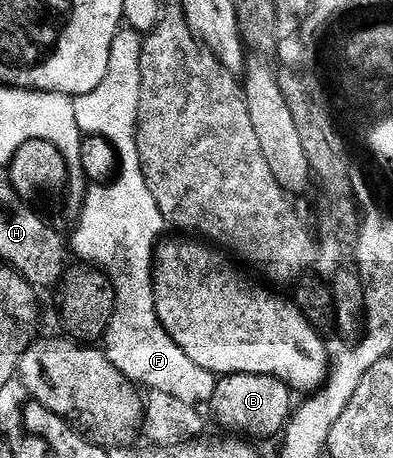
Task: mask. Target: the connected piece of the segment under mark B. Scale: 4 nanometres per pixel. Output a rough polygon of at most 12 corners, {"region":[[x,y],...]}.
{"region":[[272,375],[217,380],[208,407],[227,432],[279,436],[294,405]]}

